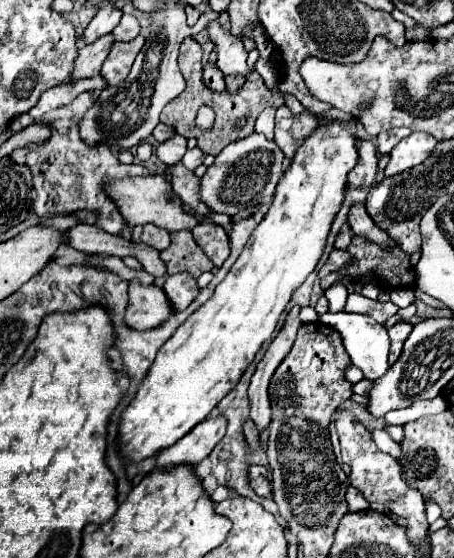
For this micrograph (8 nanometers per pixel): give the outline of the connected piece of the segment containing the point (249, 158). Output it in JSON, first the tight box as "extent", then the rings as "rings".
{"extent":[201,133,285,217],"rings":[[[253,133],[241,141],[227,145],[215,157],[215,163],[201,179],[201,201],[205,201],[217,213],[227,213],[231,217],[269,201],[283,173],[283,159],[285,155],[277,147],[277,143],[269,141],[261,133]]]}

